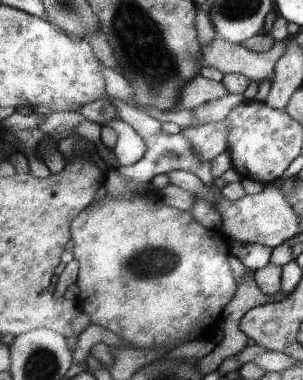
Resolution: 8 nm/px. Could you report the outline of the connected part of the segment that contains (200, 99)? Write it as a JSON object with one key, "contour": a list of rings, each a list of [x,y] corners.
{"contour":[[[200,74],[192,79],[188,87],[184,89],[180,109],[198,109],[204,103],[210,103],[220,97],[228,97],[228,94],[230,91],[223,81],[211,80]]]}

